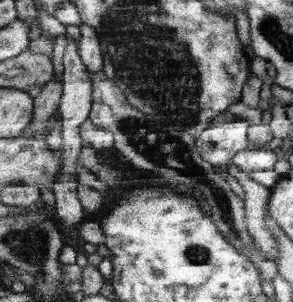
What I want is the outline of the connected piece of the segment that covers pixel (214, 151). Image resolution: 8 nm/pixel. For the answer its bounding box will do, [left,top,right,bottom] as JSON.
[196,117,250,165]

